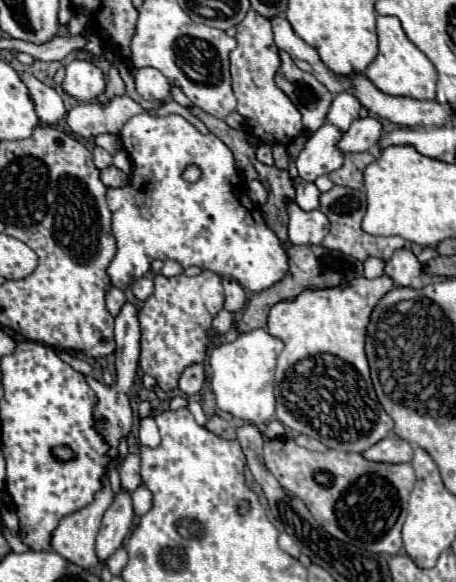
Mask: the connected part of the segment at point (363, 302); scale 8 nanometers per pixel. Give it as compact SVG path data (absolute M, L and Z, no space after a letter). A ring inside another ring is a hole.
M386 274L374 280L360 276L346 286L304 288L294 300L282 300L270 308L266 328L272 336L284 342L284 350L278 356L276 378L274 378L276 416L288 430L316 438L328 448L358 452L358 454L362 454L364 450L368 450L370 446L374 446L376 442L380 442L392 432L394 422L384 412L384 408L376 398L370 380L368 360L364 354L364 338L366 338L370 312L392 286L394 280Z

